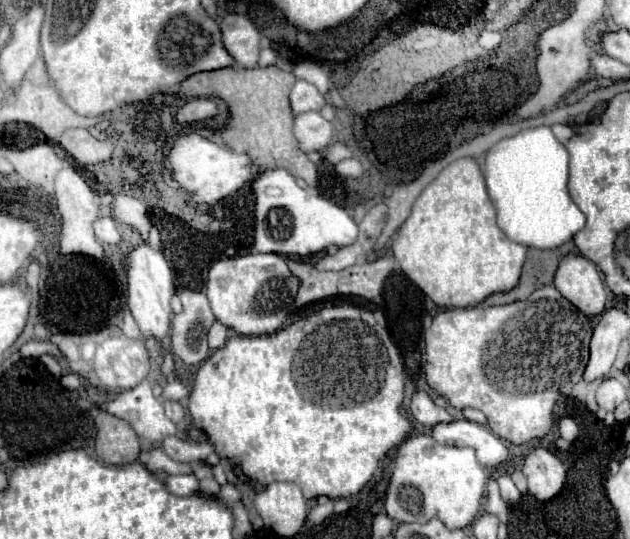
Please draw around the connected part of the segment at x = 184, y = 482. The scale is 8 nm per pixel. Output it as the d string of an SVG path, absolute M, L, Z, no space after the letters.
M167 476L165 488L175 496L189 496L199 488L195 476Z

